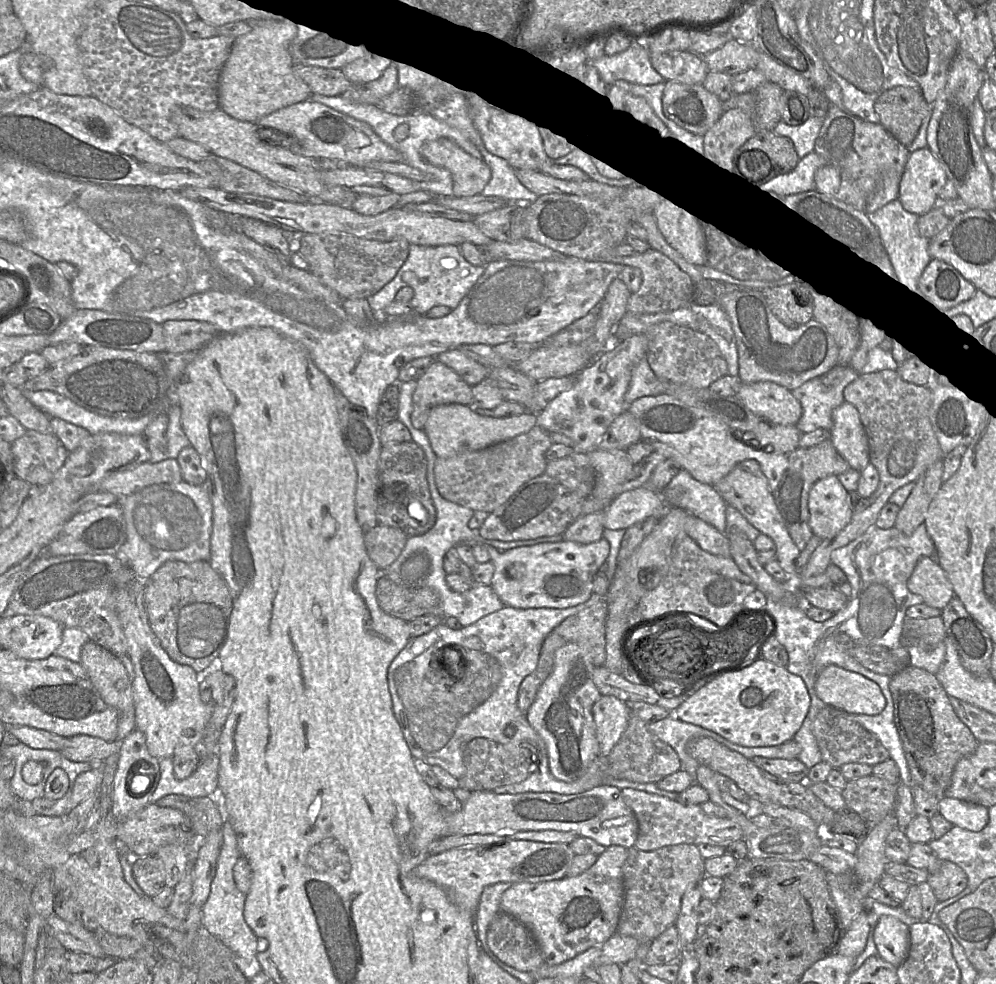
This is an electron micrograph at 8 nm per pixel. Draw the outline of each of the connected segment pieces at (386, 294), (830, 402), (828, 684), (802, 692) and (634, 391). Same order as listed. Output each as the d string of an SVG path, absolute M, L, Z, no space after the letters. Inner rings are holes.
M409 245L409 253L395 277L381 290L367 298L375 313L384 314L385 308L395 301L396 293L405 286L413 290L409 306L416 314L425 315L434 306L446 306L455 309L463 297L477 282L484 267L470 264L456 245L421 246Z
M851 366L846 367L845 376L835 386L827 387L821 377L815 377L791 391L802 407L802 415L797 427L802 434L818 428L831 430L832 413L844 400L845 387L858 377Z
M829 665L819 673L815 692L826 705L848 714L877 715L886 706L875 682L836 665Z
M762 659L742 671L712 679L676 710L682 722L710 730L734 744L769 747L793 740L809 708L810 696L802 678Z
M644 357L634 367L628 389L624 396L626 406L644 396L656 396L664 393L664 386L653 373L647 358Z

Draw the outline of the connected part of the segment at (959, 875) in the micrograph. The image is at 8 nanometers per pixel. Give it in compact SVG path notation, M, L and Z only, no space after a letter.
M939 859L928 872L927 882L939 902L955 897L968 886L966 873L953 862Z

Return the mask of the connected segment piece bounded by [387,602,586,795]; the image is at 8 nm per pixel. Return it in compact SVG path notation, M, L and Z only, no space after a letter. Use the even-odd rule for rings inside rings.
M585 602L564 609L520 609L503 605L500 610L458 630L453 630L442 622L430 632L412 638L391 662L387 682L394 716L413 758L422 760L430 766L439 766L458 780L465 774L464 749L473 739L484 738L500 744L522 740L537 750L537 760L532 762L532 768L524 781L498 787L492 791L493 793L553 792L565 795L578 793L577 788L572 788L572 782L560 781L550 772L546 745L528 722L527 715L519 709L518 692L522 681L537 668L546 637L565 619L584 608L586 608ZM509 726L515 729L512 737L505 735L505 730Z

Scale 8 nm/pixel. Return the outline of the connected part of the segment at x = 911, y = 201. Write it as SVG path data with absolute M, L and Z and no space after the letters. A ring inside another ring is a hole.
M928 147L910 153L903 172L898 200L916 215L929 212L939 204L939 192L948 181L946 172Z

